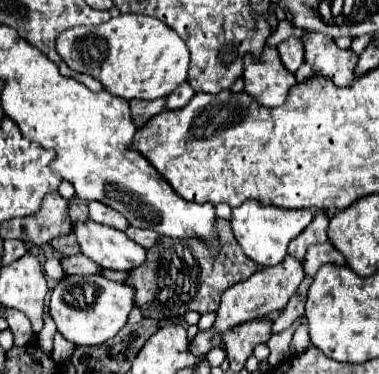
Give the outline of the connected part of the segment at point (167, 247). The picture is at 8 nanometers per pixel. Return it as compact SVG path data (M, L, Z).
M219 218L217 230L221 242L219 254L213 254L195 238L165 238L165 236L161 238L161 242L157 242L157 246L147 250L145 266L131 270L127 278L127 284L133 286L137 292L135 304L141 306L143 316L163 320L171 316L181 316L189 310L195 310L199 314L215 312L221 302L221 294L229 286L247 280L259 268L253 260L245 258L245 254L237 246L229 220Z

